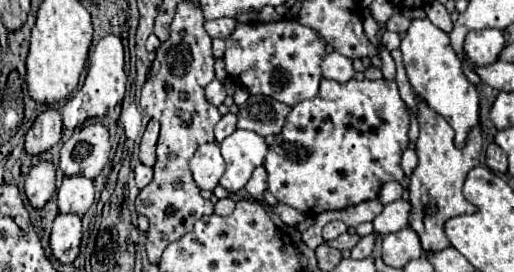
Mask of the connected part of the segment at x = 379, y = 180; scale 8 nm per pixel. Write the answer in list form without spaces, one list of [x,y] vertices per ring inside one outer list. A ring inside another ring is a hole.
[[[321,80],[319,94],[313,100],[295,104],[287,116],[287,122],[279,136],[269,144],[265,168],[269,174],[267,188],[283,204],[297,208],[303,214],[321,214],[325,210],[343,210],[347,206],[361,204],[377,198],[379,188],[385,182],[403,180],[401,154],[409,144],[409,114],[405,102],[399,96],[397,82],[387,80],[349,80],[337,84],[333,80]]]

